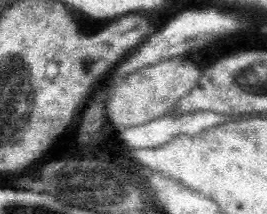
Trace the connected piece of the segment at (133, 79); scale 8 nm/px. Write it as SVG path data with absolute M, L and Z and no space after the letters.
M181 56L133 72L113 90L108 99L108 120L117 128L126 129L161 118L199 85L202 74L195 63L181 60Z

